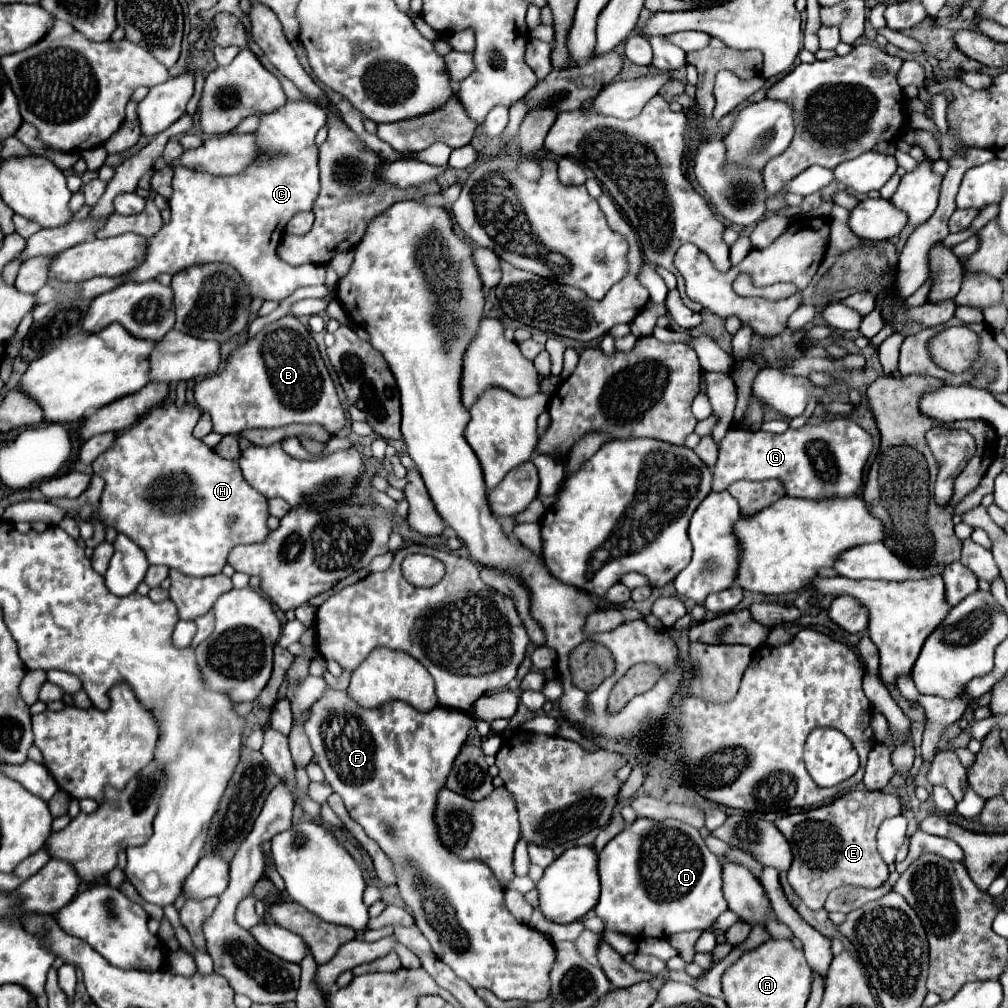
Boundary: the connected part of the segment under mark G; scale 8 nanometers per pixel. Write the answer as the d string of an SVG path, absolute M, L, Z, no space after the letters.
M833 417L817 425L787 429L783 435L729 429L719 443L719 459L713 467L713 491L725 491L739 479L781 479L787 495L793 497L849 497L859 493L863 485L863 467L871 449L871 435L849 417Z

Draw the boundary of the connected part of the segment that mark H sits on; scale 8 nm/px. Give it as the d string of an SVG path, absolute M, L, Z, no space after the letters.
M161 403L153 407L137 425L117 437L115 447L93 461L93 471L105 479L101 507L97 521L125 533L147 555L149 565L167 565L191 577L217 575L227 565L227 555L235 545L259 543L269 535L267 529L267 499L255 491L241 475L235 461L221 459L203 441L193 437L193 427L199 421L199 409L185 405L177 409L175 403Z

